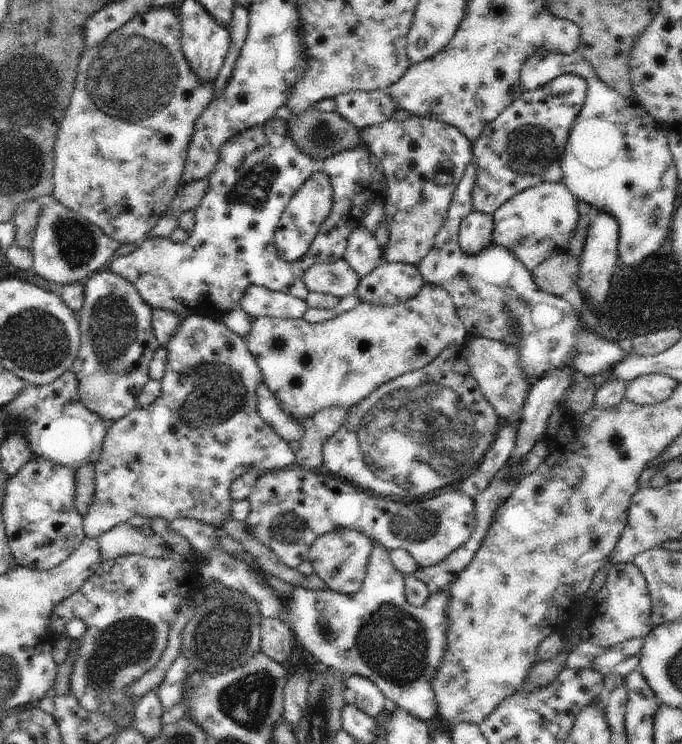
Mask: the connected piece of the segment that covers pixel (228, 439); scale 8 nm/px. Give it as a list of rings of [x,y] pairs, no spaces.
[[[194,314],[188,315],[177,328],[177,333],[169,340],[167,348],[166,372],[161,383],[161,391],[157,399],[147,407],[136,406],[125,417],[113,422],[105,434],[103,449],[100,458],[95,464],[95,493],[93,501],[88,507],[87,513],[83,516],[83,529],[86,537],[100,538],[105,532],[120,523],[131,520],[132,517],[141,516],[147,519],[160,517],[169,523],[181,518],[196,519],[206,524],[212,525],[220,530],[225,521],[231,520],[231,508],[235,500],[231,495],[231,484],[239,476],[248,471],[267,472],[279,470],[284,466],[292,465],[295,462],[295,452],[290,449],[286,442],[278,433],[260,418],[257,409],[257,390],[263,382],[263,372],[256,362],[254,355],[248,350],[247,342],[240,335],[232,332],[222,320],[214,315]]]

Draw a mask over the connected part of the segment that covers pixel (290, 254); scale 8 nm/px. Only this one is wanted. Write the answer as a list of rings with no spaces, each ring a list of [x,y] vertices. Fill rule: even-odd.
[[[314,173],[289,200],[288,206],[281,214],[278,228],[275,232],[274,244],[281,259],[287,263],[300,260],[318,234],[322,223],[327,219],[333,205],[333,186],[329,176],[324,173]]]

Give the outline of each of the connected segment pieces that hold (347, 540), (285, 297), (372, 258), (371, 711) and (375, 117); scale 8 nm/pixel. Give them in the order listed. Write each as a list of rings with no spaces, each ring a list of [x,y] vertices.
[[[334,529],[319,536],[307,554],[307,560],[316,573],[326,583],[328,589],[339,593],[356,594],[362,588],[367,573],[367,564],[376,543],[359,530]]]
[[[252,285],[244,292],[239,305],[255,319],[276,317],[279,319],[299,319],[309,309],[306,301],[294,295],[265,286]]]
[[[363,224],[349,234],[343,259],[358,273],[359,278],[386,262],[377,238]]]
[[[360,675],[347,678],[343,695],[346,705],[356,706],[375,720],[389,704],[382,691],[369,678]]]
[[[382,89],[351,91],[334,98],[335,110],[356,129],[364,129],[392,118],[400,109],[392,96]]]

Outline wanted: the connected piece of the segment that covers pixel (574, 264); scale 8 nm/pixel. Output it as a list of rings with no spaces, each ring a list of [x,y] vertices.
[[[560,253],[541,262],[531,273],[538,288],[562,297],[579,279],[580,259]]]

